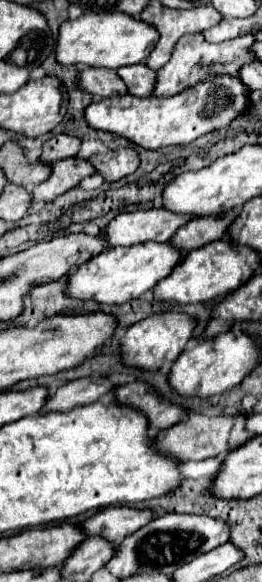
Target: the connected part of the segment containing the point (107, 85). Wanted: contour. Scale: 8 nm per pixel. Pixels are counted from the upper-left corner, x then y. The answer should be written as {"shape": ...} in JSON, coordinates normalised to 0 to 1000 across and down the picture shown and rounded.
{"shape":[[[309,115],[309,153],[355,167],[431,167],[485,163],[485,146],[462,139],[447,122],[393,115]]]}

